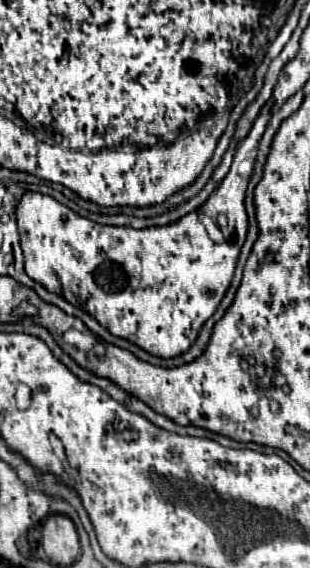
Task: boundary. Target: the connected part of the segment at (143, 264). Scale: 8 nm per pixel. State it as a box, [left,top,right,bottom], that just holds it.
[16,118,266,358]

